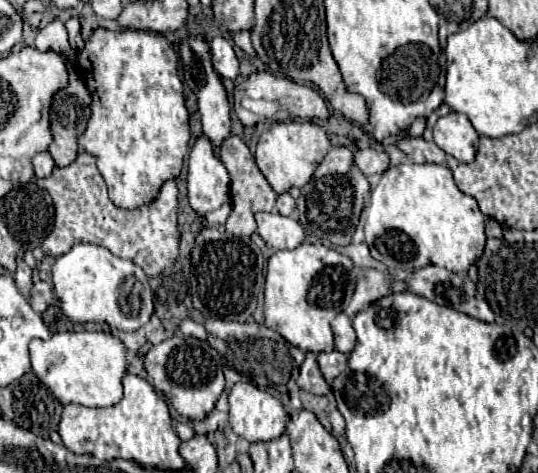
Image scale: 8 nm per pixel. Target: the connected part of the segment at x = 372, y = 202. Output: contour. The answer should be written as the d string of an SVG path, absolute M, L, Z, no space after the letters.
M405 162L389 168L371 190L363 212L365 242L389 270L435 264L451 272L467 272L485 248L485 216L475 198L457 188L447 166Z

